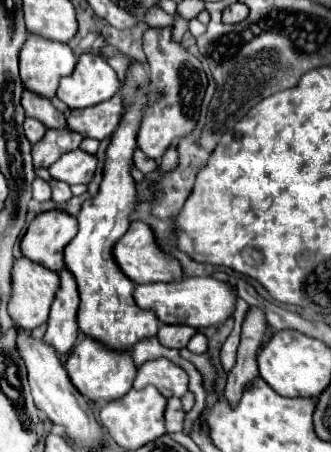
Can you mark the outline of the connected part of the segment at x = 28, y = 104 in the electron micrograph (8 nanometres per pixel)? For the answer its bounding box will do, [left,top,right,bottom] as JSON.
[22,92,66,130]

